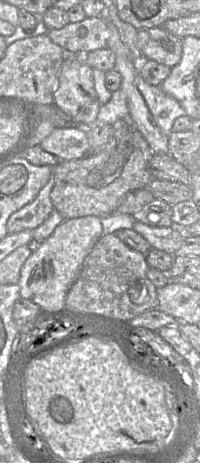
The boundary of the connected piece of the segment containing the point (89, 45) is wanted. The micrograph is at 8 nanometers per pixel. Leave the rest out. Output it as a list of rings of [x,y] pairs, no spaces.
[[[103,16],[86,17],[60,29],[50,29],[48,37],[63,50],[77,55],[105,48],[109,37],[106,19]]]

